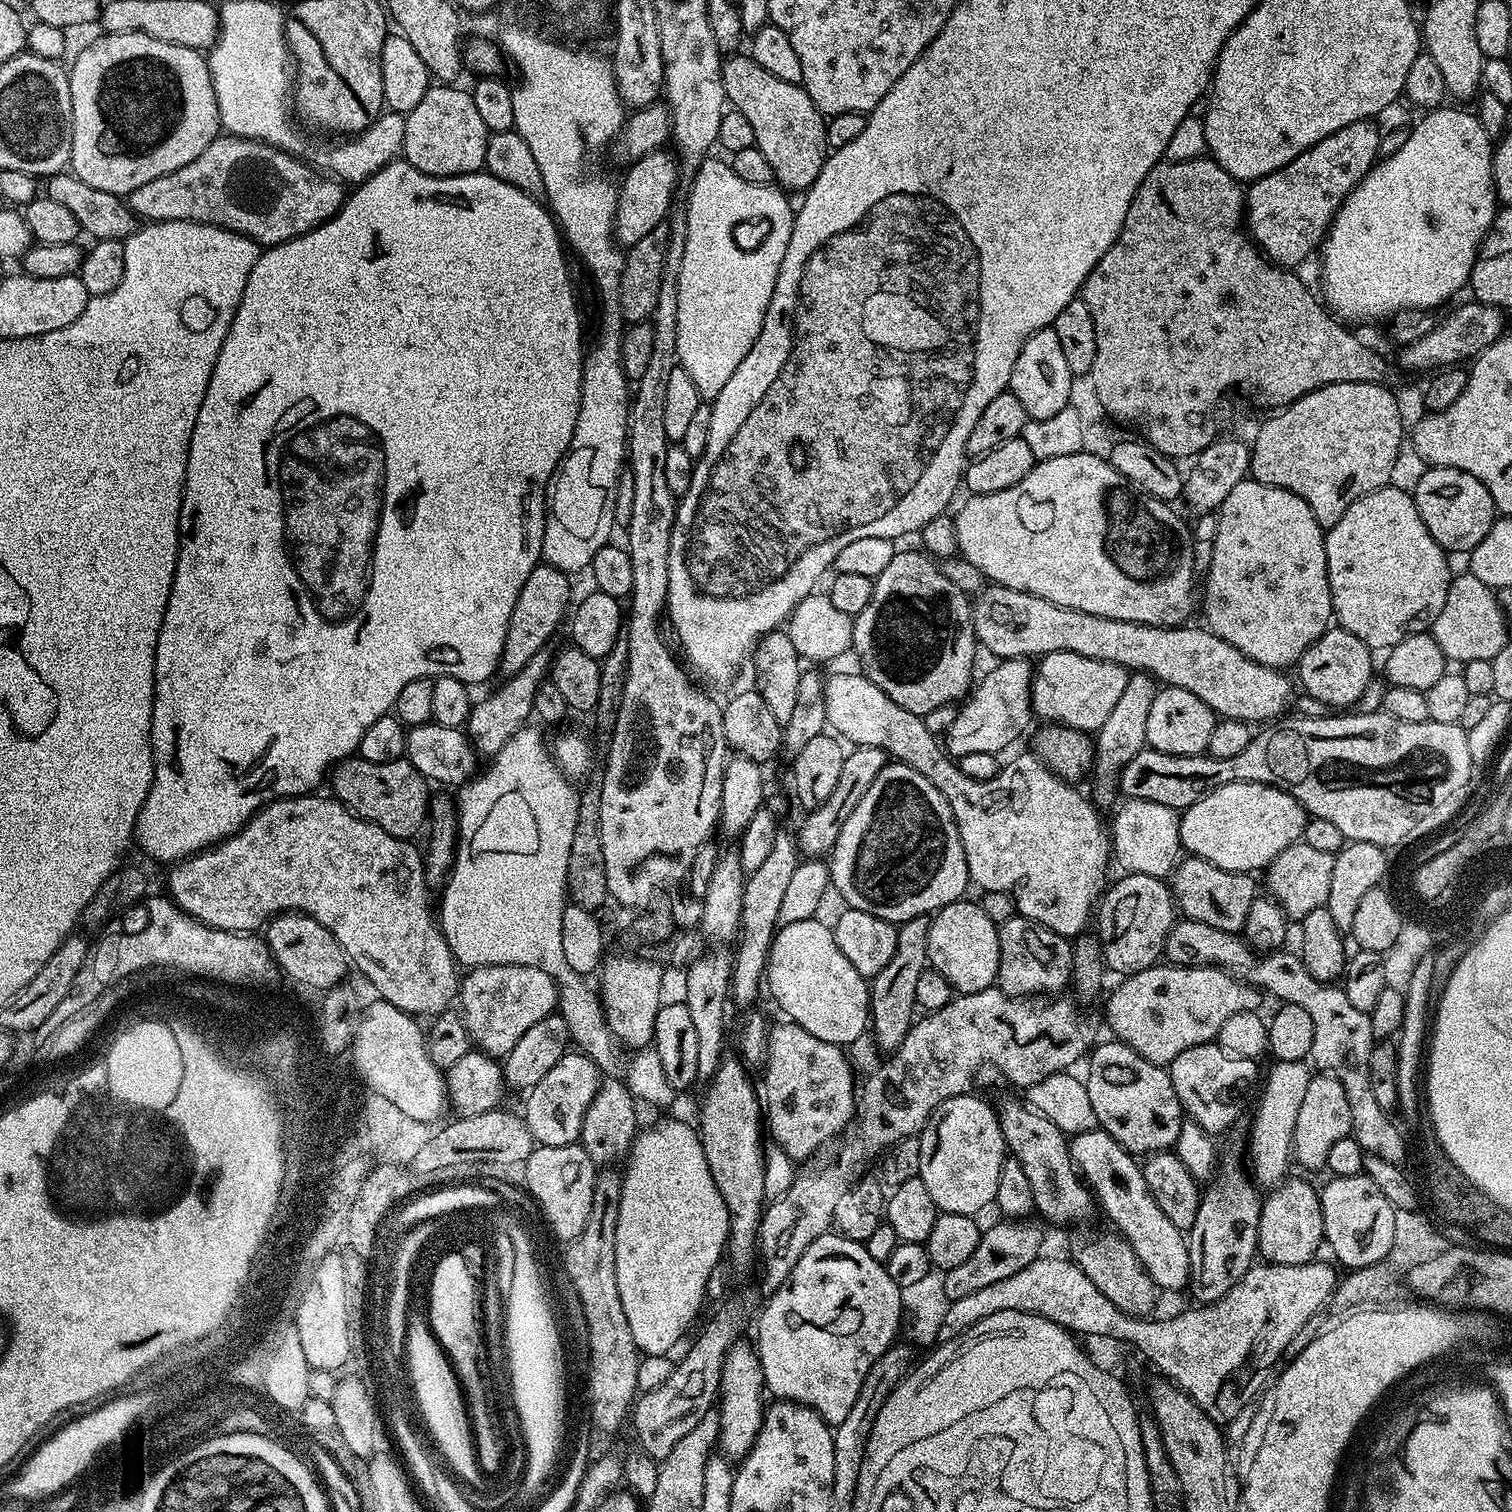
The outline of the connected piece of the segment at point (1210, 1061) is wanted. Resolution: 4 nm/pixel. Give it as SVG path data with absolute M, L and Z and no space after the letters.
M1213 1042L1182 1050L1182 1054L1178 1054L1178 1058L1167 1065L1167 1069L1181 1108L1201 1128L1217 1134L1226 1131L1239 1118L1244 1108L1244 1099L1248 1096L1248 1087L1256 1076L1256 1065L1255 1059L1232 1057Z

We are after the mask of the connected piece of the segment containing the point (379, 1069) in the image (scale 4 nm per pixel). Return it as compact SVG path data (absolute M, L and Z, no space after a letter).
M376 998L373 1001L368 1008L368 1016L361 1015L359 1017L352 1036L350 1055L352 1054L353 1065L351 1064L351 1067L354 1069L355 1075L360 1075L364 1079L364 1088L367 1091L377 1092L387 1101L394 1102L395 1106L398 1106L407 1117L428 1124L438 1121L444 1108L446 1112L446 1080L441 1069L437 1068L434 1061L428 1056L425 1033L422 1028L420 1032L419 1026L416 1025L419 1023L409 1013L392 1004L387 1004L385 1000Z

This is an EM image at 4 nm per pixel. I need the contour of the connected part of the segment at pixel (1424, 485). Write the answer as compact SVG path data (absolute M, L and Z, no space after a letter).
M1429 467L1418 481L1414 499L1418 514L1422 514L1422 522L1426 522L1426 530L1430 530L1441 548L1449 553L1471 553L1472 548L1486 538L1490 526L1498 518L1490 490L1486 490L1478 478L1457 468Z

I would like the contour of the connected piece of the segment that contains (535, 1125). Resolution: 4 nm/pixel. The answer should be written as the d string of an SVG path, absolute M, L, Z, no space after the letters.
M579 1050L565 1052L561 1060L547 1072L546 1078L542 1078L542 1082L538 1082L527 1093L528 1101L524 1104L522 1119L533 1141L541 1148L577 1143L586 1106L590 1106L601 1079L602 1073L590 1057Z

